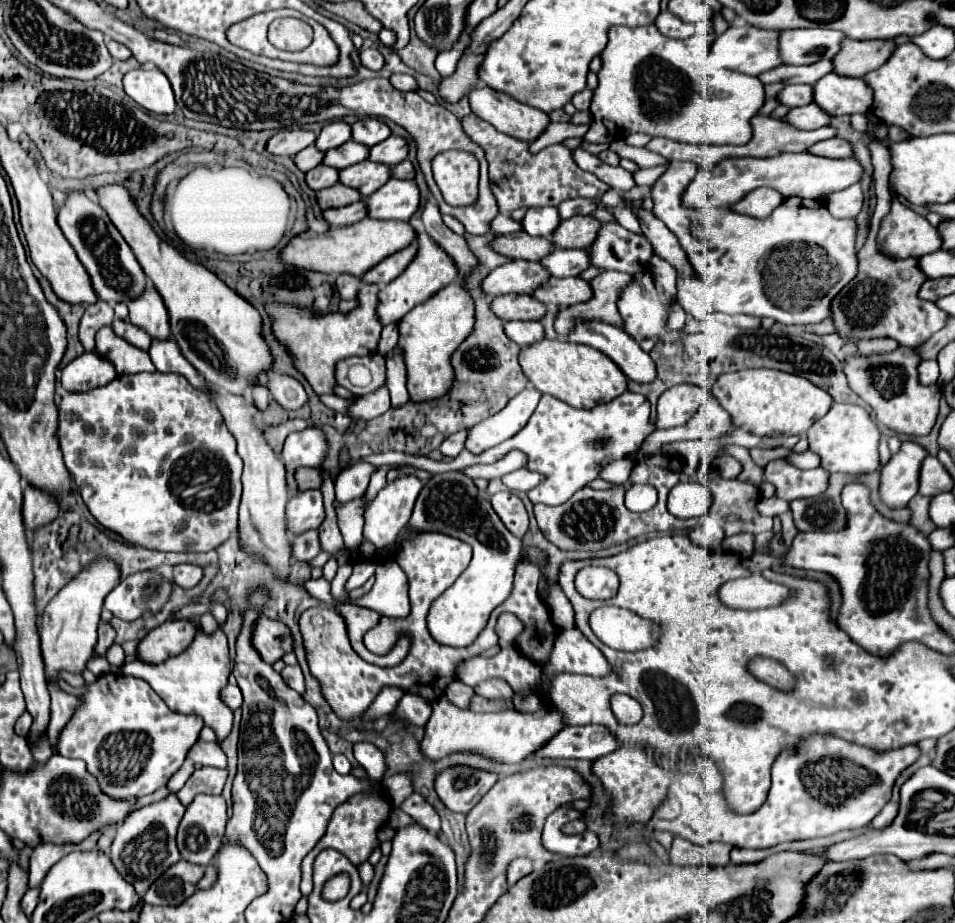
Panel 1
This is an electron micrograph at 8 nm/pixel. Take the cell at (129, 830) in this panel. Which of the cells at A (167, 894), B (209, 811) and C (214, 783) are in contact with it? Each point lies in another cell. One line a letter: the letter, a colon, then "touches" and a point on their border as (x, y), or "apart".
A: touches (161, 876)
B: touches (176, 834)
C: touches (178, 800)

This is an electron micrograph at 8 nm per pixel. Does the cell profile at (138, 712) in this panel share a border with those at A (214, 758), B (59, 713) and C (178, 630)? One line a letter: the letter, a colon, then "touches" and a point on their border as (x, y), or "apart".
A: touches (190, 747)
B: touches (61, 732)
C: apart

